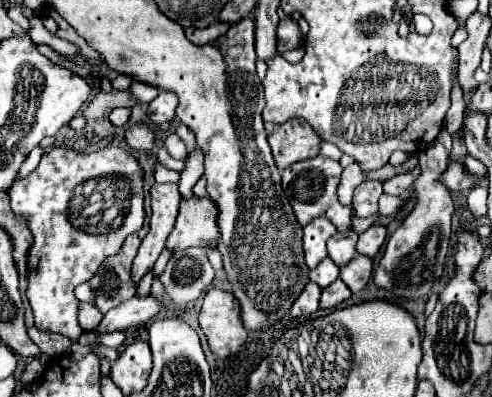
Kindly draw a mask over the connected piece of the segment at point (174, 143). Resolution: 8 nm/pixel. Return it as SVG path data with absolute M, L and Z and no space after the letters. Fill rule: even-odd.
M169 133L167 139L165 139L165 147L169 151L169 155L175 159L185 159L187 157L187 149L185 149L185 143L179 139L179 135L175 133Z

